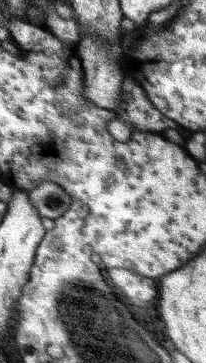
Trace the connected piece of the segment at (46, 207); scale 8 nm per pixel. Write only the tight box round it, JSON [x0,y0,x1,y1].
[28,179,73,218]

